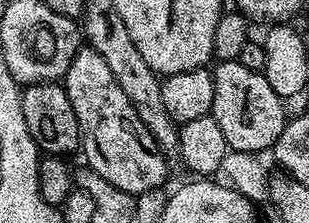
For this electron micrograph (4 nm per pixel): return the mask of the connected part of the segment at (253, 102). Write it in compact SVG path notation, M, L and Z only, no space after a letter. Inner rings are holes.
M222 60L212 69L215 82L215 102L211 115L219 122L223 138L227 138L230 149L235 151L261 151L272 148L283 134L287 123L286 101L267 82L264 71L247 69L238 60Z

